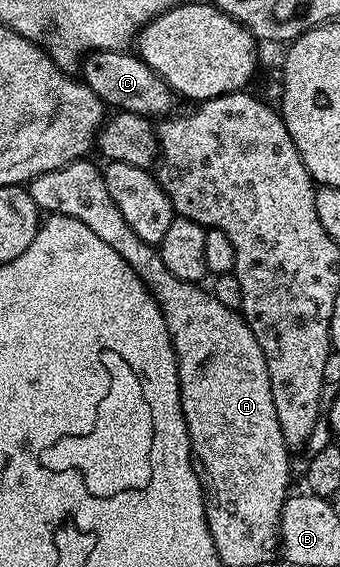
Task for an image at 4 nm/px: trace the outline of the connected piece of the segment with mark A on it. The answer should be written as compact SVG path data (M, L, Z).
M91 159L71 161L64 169L54 169L48 173L43 173L31 180L29 188L33 203L38 205L40 210L46 211L48 214L64 213L75 219L81 219L81 223L85 223L85 227L89 227L89 231L93 231L93 235L97 235L104 243L109 243L113 247L113 251L117 251L117 255L121 255L121 259L125 259L125 263L129 263L129 267L133 267L135 274L143 281L143 286L153 294L155 301L159 304L159 308L163 310L163 318L171 336L171 346L175 348L175 360L179 363L179 402L181 403L183 418L187 424L187 434L191 440L191 456L201 470L201 484L205 490L205 504L207 507L207 522L209 523L209 531L213 535L213 543L215 545L235 545L235 541L241 539L239 537L239 521L235 523L235 517L237 517L235 515L235 509L239 509L235 505L235 503L239 503L239 497L235 497L235 493L241 493L241 495L243 493L249 493L247 499L245 497L241 499L243 503L247 501L247 517L249 517L247 519L249 521L249 529L247 531L251 531L251 513L261 513L261 515L265 513L269 517L269 519L265 519L267 525L261 525L261 527L265 527L267 533L273 535L273 531L280 531L279 524L283 519L283 505L287 502L289 496L289 490L287 490L287 476L291 473L290 467L287 466L289 450L286 443L283 442L281 423L277 423L277 407L273 407L273 391L269 387L269 367L267 366L267 360L257 343L257 339L253 335L253 331L248 327L247 322L243 320L242 316L236 310L225 307L225 303L218 301L202 284L186 281L185 279L177 279L177 275L173 275L173 271L169 271L169 267L165 267L158 248L145 243L145 239L141 239L141 235L137 235L137 231L133 231L133 227L129 227L129 223L125 223L125 215L121 215L121 211L117 211L117 203L113 203L113 195L109 195L109 191L105 187L103 169L100 166L95 166L91 162Z

